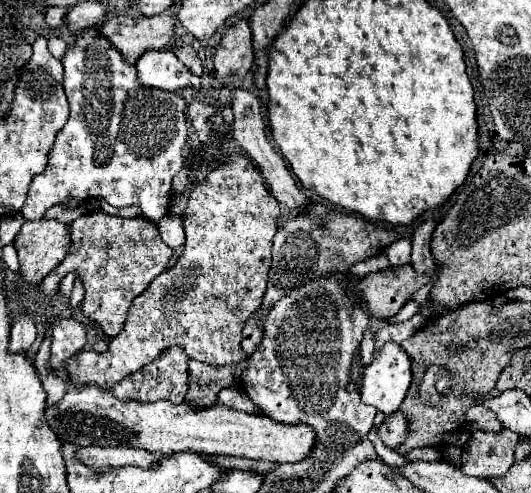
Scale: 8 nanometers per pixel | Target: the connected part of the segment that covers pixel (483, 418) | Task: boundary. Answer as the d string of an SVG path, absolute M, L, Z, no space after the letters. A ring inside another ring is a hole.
M476 405L466 411L466 421L472 431L486 431L486 433L500 433L504 429L502 423L498 423L496 415L488 411L488 407Z

